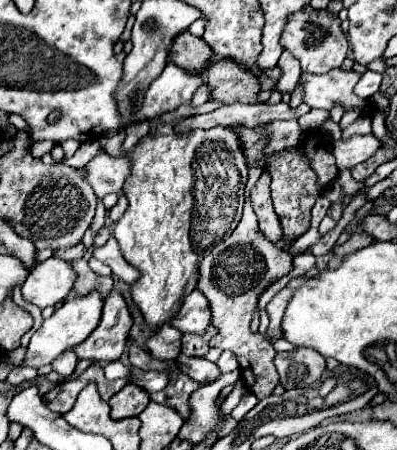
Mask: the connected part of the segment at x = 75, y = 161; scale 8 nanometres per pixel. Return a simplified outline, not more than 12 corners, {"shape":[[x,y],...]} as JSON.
{"shape":[[98,140],[82,143],[59,163],[82,169],[102,151]]}

